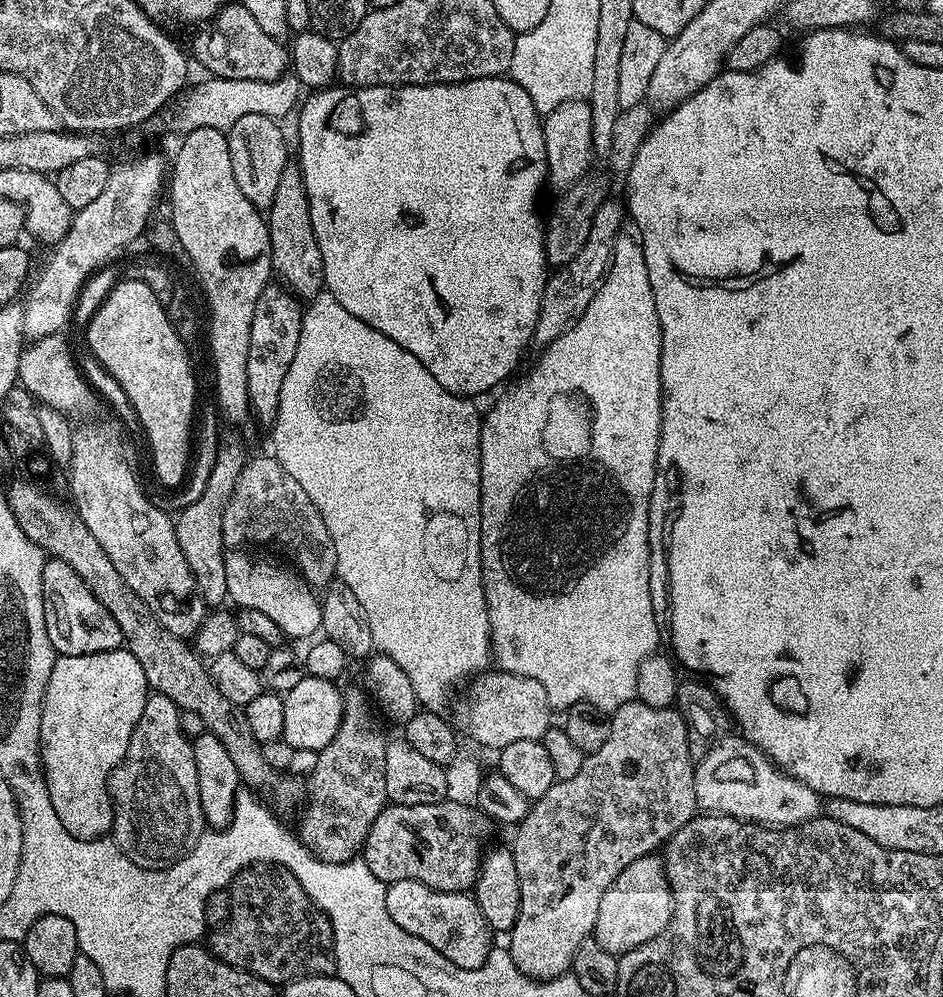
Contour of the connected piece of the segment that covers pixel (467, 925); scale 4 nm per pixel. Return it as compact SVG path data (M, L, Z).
M403 880L388 885L386 910L390 910L390 918L394 918L406 934L430 942L438 954L450 958L450 962L459 968L474 970L482 967L494 947L493 929L488 927L482 910L468 892L436 892L422 882Z

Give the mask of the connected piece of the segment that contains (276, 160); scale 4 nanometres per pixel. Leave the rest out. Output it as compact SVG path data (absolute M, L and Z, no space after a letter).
M247 114L226 131L230 166L234 166L234 182L238 182L238 190L250 198L252 205L261 210L268 209L274 202L282 170L290 163L288 144L279 126L275 119L263 114Z

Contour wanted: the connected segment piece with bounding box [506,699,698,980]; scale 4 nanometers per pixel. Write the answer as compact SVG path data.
M634 699L611 713L608 725L610 734L606 734L606 743L599 750L585 755L582 770L578 770L578 774L574 774L574 778L557 780L554 786L550 786L550 790L546 790L546 794L542 794L542 798L534 801L529 807L526 818L522 818L522 822L515 825L516 837L510 841L512 857L518 866L520 905L518 906L518 918L507 937L509 940L506 941L506 947L508 953L512 955L514 966L518 966L518 970L522 970L522 974L526 974L532 980L552 980L556 976L565 975L571 969L574 954L578 954L578 946L585 944L596 931L598 906L602 903L602 894L606 894L610 882L614 882L614 878L618 878L618 874L622 874L622 870L626 870L626 866L630 866L630 862L643 856L651 856L657 850L663 849L670 837L678 834L678 830L682 830L682 826L686 826L686 822L690 822L698 812L696 774L692 752L688 748L688 727L684 721L683 711L677 710L675 707L646 706L642 701Z

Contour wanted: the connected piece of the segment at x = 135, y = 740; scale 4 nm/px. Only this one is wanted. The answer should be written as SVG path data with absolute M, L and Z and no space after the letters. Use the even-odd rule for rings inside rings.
M155 694L149 695L146 706L142 706L142 718L138 718L138 726L134 726L130 746L126 750L122 762L114 769L112 777L108 780L108 792L112 796L112 831L110 839L122 850L122 854L126 854L126 858L130 858L130 862L134 862L143 868L171 868L173 864L176 864L183 856L191 852L200 835L206 831L204 815L202 814L202 798L198 798L198 766L194 762L196 749L193 741L185 736L182 730L180 713L180 708L174 702L170 702L170 698Z

